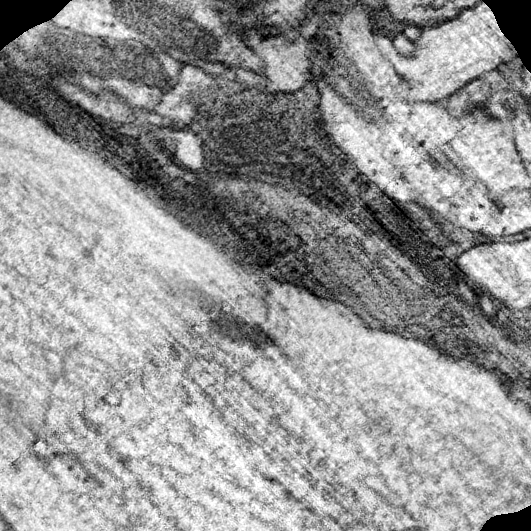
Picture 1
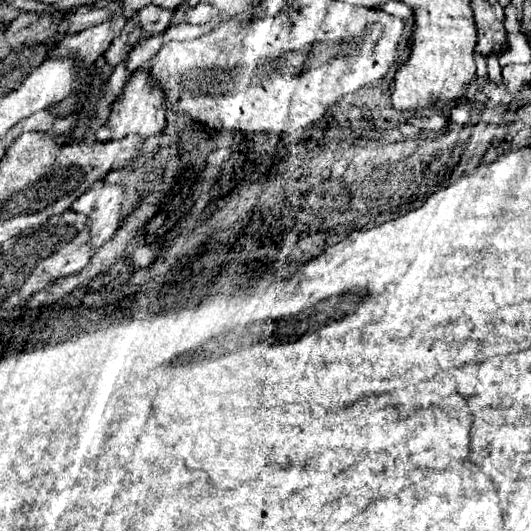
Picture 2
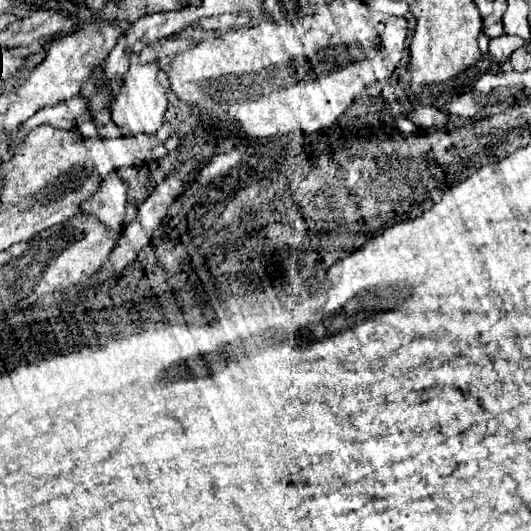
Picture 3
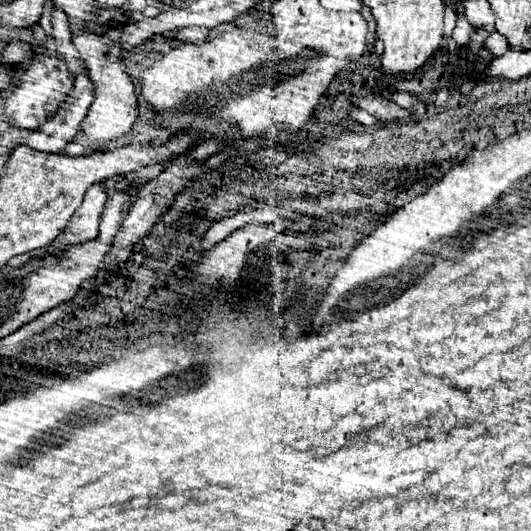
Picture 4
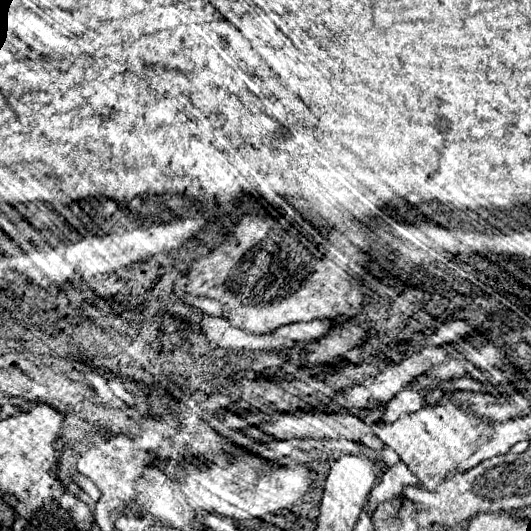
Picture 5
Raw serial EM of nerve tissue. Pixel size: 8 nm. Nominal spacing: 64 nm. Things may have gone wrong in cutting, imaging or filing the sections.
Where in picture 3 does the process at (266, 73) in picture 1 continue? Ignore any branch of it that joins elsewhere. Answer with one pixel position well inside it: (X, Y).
(141, 107)

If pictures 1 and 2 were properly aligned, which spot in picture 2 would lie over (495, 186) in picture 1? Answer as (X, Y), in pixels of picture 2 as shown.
(353, 39)

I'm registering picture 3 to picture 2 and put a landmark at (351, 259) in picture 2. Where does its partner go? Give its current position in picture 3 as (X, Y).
(363, 263)

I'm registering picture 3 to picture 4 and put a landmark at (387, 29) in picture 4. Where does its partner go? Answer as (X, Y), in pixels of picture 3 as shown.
(422, 32)

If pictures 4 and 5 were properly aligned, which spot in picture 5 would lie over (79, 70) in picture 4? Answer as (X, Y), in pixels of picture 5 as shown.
(364, 527)

